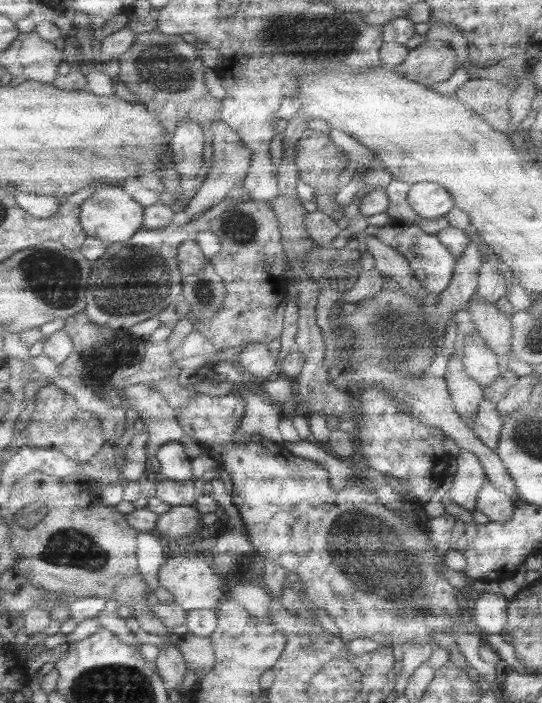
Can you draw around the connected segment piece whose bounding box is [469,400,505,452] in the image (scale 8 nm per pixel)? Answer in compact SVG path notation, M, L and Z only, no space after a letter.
M485 400L481 404L481 412L477 416L477 420L473 424L469 424L475 434L489 446L493 448L495 452L499 450L499 444L501 444L501 434L503 434L503 428L505 428L505 420L503 416L499 414L499 408L497 404Z

